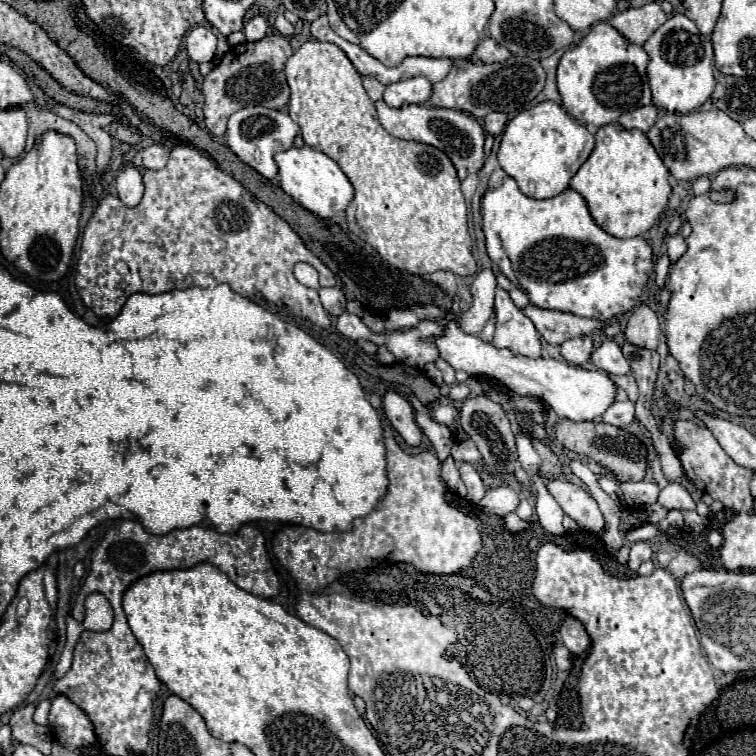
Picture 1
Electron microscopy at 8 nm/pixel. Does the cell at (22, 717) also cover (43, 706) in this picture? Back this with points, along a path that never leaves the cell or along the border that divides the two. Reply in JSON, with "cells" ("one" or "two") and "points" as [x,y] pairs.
{"cells":"two","points":[[36,704],[37,706],[33,716],[33,720],[35,721],[35,723],[37,723],[37,725],[43,725],[43,727],[48,727]]}

